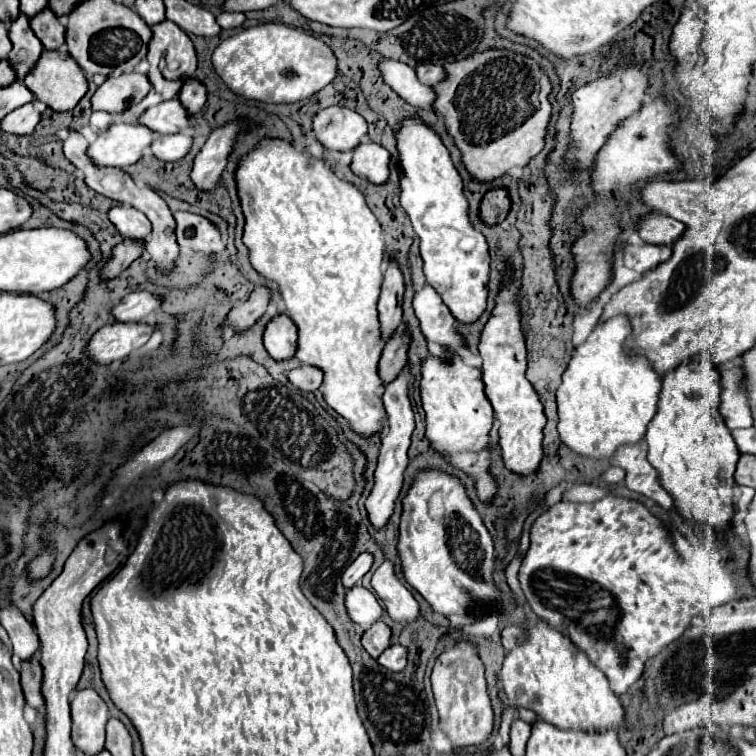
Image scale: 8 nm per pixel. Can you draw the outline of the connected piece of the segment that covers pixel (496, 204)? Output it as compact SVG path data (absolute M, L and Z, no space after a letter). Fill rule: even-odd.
M502 187L492 189L492 191L488 191L488 193L484 195L484 199L482 199L480 219L482 219L486 225L498 225L502 219L506 219L508 209L510 209L510 199L508 199L506 189L502 189Z

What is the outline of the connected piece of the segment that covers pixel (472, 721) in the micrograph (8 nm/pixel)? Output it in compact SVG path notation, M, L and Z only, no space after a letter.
M470 639L456 641L446 649L432 669L432 691L440 713L440 727L454 747L468 747L486 741L492 733L492 705L486 693L484 665L478 657L478 647Z

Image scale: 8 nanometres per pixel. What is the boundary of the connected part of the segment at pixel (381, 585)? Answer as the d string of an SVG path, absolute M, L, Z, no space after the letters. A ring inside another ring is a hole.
M384 561L372 577L372 589L382 601L384 609L394 621L412 623L418 617L418 601L414 599L412 591L400 583L394 573L394 563Z

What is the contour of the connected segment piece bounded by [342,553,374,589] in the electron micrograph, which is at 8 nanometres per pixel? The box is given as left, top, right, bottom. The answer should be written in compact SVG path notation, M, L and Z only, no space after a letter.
M362 553L362 555L358 555L358 559L346 569L346 573L344 573L344 577L342 577L344 587L346 587L346 589L354 587L354 585L356 585L356 583L370 571L372 563L374 563L372 553Z

